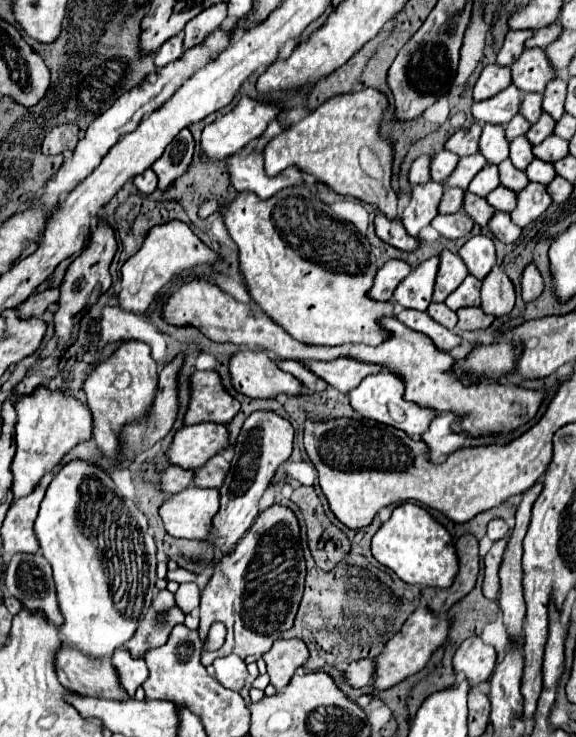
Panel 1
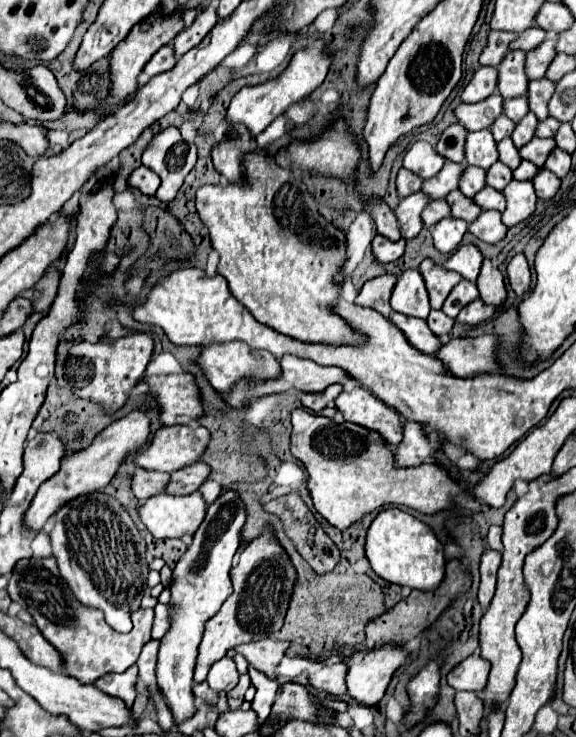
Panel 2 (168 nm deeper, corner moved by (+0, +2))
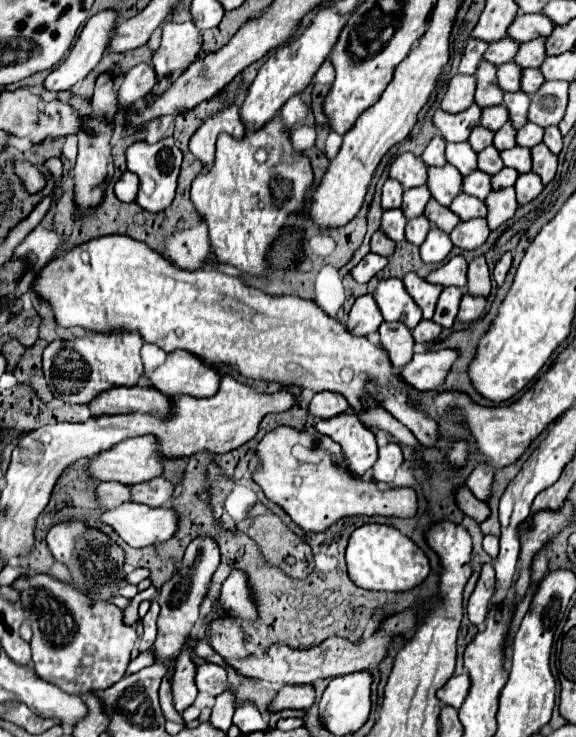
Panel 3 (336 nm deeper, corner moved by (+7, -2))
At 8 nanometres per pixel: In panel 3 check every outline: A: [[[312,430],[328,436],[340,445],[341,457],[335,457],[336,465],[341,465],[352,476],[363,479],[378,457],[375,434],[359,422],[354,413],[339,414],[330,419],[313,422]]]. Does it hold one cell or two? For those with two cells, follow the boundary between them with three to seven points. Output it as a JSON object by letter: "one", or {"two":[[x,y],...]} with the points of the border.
{"A":"one"}

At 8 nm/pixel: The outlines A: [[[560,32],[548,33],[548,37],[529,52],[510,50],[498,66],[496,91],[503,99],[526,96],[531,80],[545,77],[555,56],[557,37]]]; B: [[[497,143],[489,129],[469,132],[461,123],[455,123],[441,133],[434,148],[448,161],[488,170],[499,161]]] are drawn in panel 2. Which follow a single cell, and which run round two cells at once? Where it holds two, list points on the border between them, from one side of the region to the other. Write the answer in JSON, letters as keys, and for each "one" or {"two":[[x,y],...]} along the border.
{"A":{"two":[[526,52],[523,66],[528,81]]},"B":{"two":[[469,132],[463,144],[463,159],[465,161]]}}

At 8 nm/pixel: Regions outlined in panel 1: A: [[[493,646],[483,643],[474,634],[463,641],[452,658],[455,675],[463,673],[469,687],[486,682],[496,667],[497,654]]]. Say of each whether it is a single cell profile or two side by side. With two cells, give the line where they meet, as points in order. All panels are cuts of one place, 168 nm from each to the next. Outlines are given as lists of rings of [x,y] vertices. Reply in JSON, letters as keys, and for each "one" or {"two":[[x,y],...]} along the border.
{"A":"one"}

